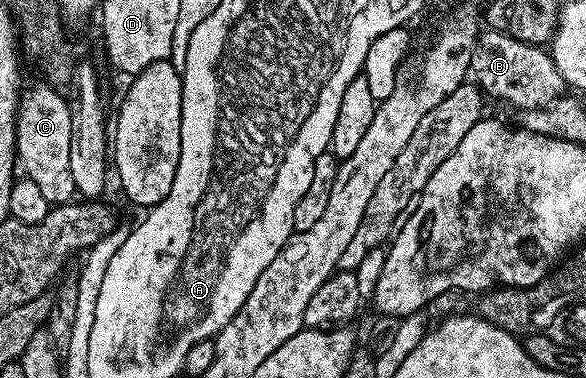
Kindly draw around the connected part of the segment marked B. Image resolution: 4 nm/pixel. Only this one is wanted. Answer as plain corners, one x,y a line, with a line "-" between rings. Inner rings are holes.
487,28
484,31
483,35
480,33
475,39
469,71
474,85
478,86
484,95
491,97
492,94
493,97
508,102
515,110
541,109
564,97
565,83
561,72
557,72
557,68
551,63
550,53
544,47
525,44
513,36
501,33
500,30

